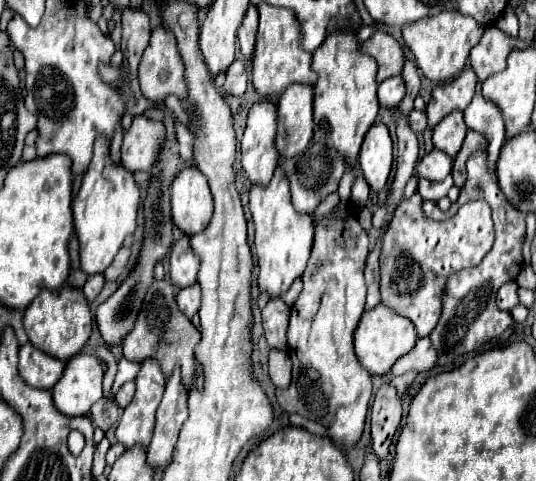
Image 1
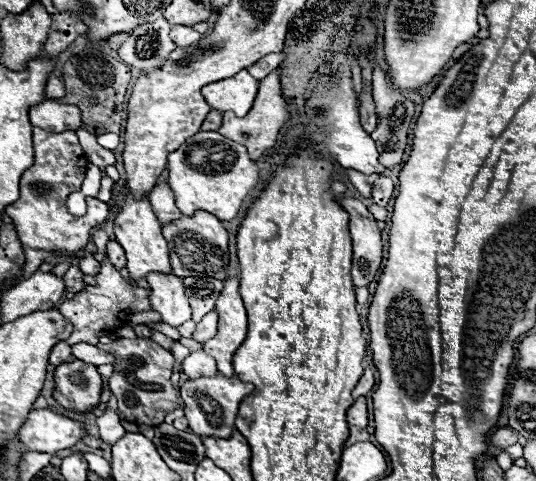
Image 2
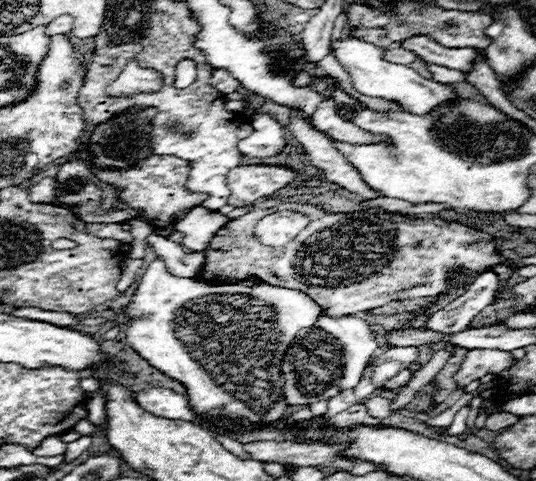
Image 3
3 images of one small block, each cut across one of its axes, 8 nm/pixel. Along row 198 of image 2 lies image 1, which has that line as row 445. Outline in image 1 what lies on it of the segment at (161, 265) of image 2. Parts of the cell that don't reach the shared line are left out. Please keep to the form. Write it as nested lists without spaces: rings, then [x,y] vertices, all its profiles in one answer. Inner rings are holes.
[[[144,360],[136,376],[136,394],[124,408],[116,428],[116,440],[126,448],[148,446],[154,430],[154,416],[162,400],[166,378],[156,360]]]

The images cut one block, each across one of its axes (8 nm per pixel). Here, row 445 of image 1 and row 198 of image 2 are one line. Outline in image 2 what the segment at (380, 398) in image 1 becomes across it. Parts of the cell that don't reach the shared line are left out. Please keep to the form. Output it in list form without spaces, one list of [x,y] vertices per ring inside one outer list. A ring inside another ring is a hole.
[[[380,176],[380,178],[372,184],[372,200],[374,200],[374,204],[386,206],[388,200],[392,198],[392,194],[394,194],[394,184],[392,184],[390,178]]]

